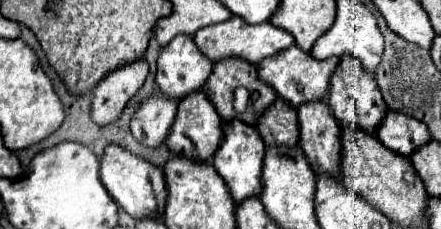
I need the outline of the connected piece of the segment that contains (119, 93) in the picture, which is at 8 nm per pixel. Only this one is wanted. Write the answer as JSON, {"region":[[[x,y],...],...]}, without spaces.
{"region":[[[139,58],[137,62],[129,62],[125,66],[119,66],[117,70],[111,70],[109,76],[103,78],[103,82],[97,82],[91,102],[93,122],[99,126],[115,122],[121,116],[125,104],[145,82],[147,70],[149,66],[145,58]]]}

